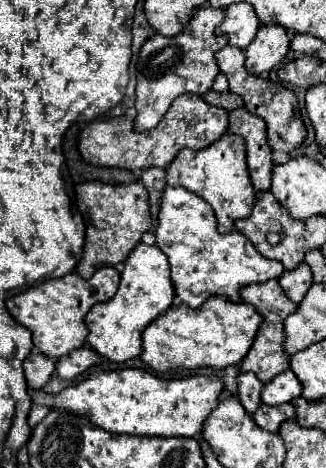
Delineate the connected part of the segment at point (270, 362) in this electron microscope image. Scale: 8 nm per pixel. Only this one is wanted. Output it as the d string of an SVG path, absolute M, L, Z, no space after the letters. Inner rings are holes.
M268 280L268 282L260 282L260 284L250 284L250 286L242 288L240 292L242 292L242 302L252 304L252 306L264 316L264 322L262 322L258 334L256 334L256 340L254 340L254 344L252 344L252 350L248 352L246 360L242 360L240 370L242 370L242 372L254 372L254 374L266 384L266 382L270 382L274 376L278 376L280 372L284 372L284 370L290 368L290 356L288 356L286 350L284 350L284 336L286 336L286 334L284 334L284 320L286 320L292 312L296 312L298 304L292 302L292 300L284 294L284 290L282 290L282 286L280 286L278 280Z

